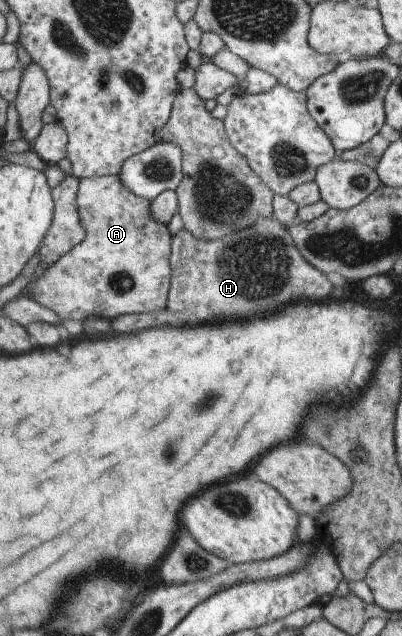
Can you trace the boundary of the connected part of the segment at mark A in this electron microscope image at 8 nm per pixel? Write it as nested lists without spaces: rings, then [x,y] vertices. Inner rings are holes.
[[[118,175],[82,178],[78,193],[80,217],[86,227],[86,239],[62,259],[43,268],[31,284],[31,297],[42,306],[53,310],[62,320],[84,321],[91,316],[103,318],[124,314],[166,311],[171,294],[174,269],[171,266],[173,237],[169,225],[152,217],[146,197],[138,197],[124,187]]]

